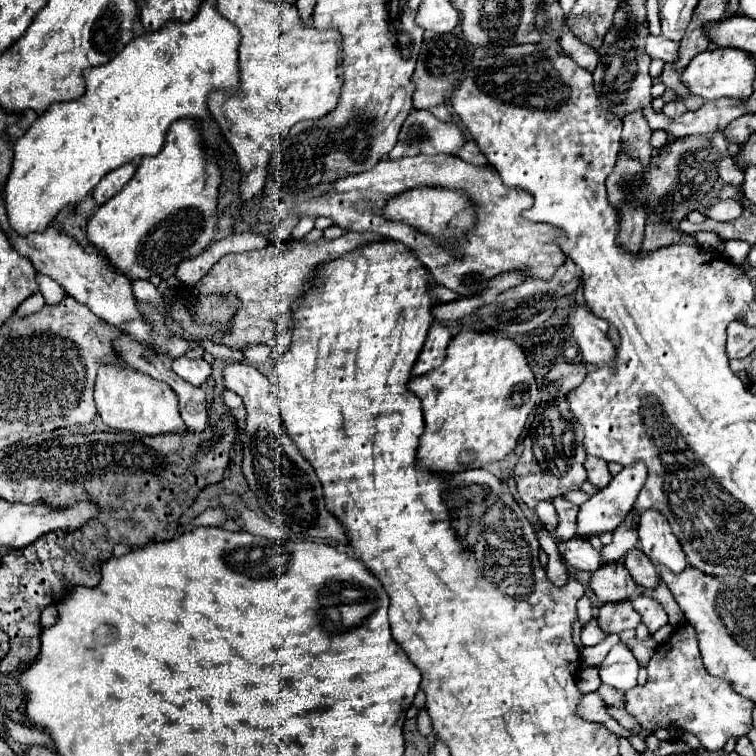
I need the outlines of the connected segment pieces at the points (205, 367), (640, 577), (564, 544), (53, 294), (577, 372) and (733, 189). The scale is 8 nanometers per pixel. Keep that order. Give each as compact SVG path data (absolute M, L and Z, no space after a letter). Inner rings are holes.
M181 356L181 358L173 360L171 368L173 368L173 372L177 376L181 376L183 380L187 380L187 382L191 382L195 386L201 386L207 380L207 376L211 374L211 366L203 358L189 360L189 358Z
M639 548L629 550L629 552L625 554L625 558L623 558L623 564L627 566L629 574L633 576L633 580L635 580L639 586L645 586L645 588L657 586L657 580L659 580L657 568L649 562L649 558L645 558L645 554L641 554Z
M571 538L557 542L561 556L567 560L569 566L583 572L595 572L601 566L601 554L589 544L589 540L583 538Z
M37 274L37 284L39 284L39 292L43 294L47 304L57 304L65 298L65 290L59 286L59 282L53 282L49 276Z
M555 364L555 366L547 372L547 378L549 378L551 382L563 382L563 384L567 384L567 386L565 386L567 390L573 390L573 388L577 388L577 386L583 382L585 374L587 374L585 366L557 366L557 364Z
M723 184L721 190L717 192L717 198L719 198L719 200L731 198L731 200L741 202L741 188L739 188L739 186L733 186L733 184Z

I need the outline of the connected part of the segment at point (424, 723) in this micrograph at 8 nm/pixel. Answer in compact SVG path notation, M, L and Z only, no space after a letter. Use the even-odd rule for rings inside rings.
M421 708L419 714L417 714L417 730L423 736L429 736L431 734L431 718L429 718L429 714L427 714L425 708Z

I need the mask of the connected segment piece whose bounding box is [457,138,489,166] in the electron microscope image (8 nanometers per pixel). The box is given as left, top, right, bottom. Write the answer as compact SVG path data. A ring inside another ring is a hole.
M469 138L467 142L465 142L465 146L457 152L457 156L461 158L461 160L465 160L465 162L469 162L469 164L477 164L477 166L489 166L489 162L487 162L487 158L485 158L485 154L481 154L481 150L477 148L477 144Z

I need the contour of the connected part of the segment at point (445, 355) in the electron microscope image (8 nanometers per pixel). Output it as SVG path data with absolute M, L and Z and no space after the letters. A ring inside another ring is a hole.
M435 322L415 362L415 378L409 382L409 390L423 402L427 428L417 458L425 470L435 472L461 472L469 462L503 460L515 448L529 412L541 402L527 354L515 340L477 330L461 330L449 340L451 332Z

